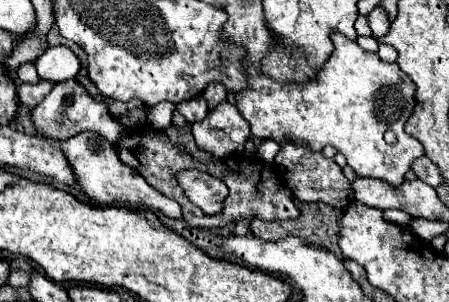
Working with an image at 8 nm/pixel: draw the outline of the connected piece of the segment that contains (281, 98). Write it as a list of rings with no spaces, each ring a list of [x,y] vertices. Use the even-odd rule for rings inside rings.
[[[332,32],[334,52],[328,56],[326,64],[316,72],[316,76],[304,84],[296,82],[278,82],[270,80],[264,74],[254,78],[252,90],[244,90],[236,94],[238,110],[248,120],[250,132],[262,140],[274,140],[278,144],[292,142],[296,146],[306,146],[312,152],[322,152],[324,146],[332,144],[340,154],[346,156],[348,166],[358,176],[370,176],[388,180],[388,184],[400,186],[404,182],[404,174],[412,168],[412,162],[424,154],[424,146],[404,132],[404,124],[414,110],[414,82],[408,74],[404,74],[396,62],[384,62],[374,52],[366,52],[358,46],[356,40],[346,38],[340,32]],[[392,130],[396,134],[396,142],[390,144],[384,140],[384,132]]]

